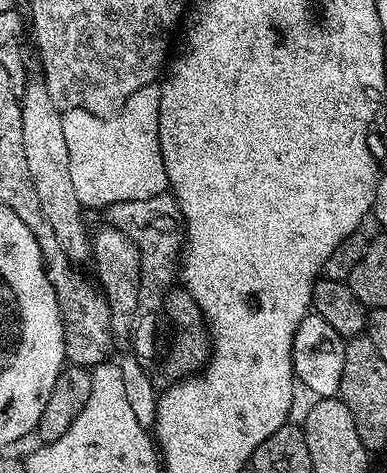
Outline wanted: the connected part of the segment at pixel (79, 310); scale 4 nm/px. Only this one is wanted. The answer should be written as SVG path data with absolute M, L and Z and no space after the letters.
M59 259L55 269L50 270L51 286L57 295L57 303L63 320L63 334L65 335L65 355L67 361L73 365L94 367L104 364L111 353L111 312L107 306L107 298L98 288L86 285L81 278L71 273L68 262Z

